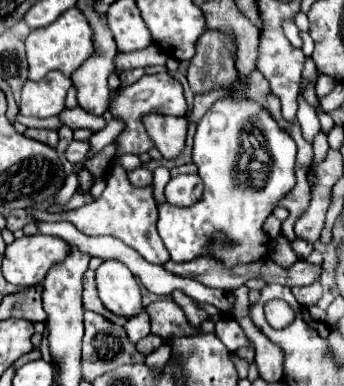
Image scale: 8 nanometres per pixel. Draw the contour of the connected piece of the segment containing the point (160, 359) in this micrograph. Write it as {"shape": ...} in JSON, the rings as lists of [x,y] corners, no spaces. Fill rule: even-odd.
{"shape":[[[164,342],[158,350],[154,350],[154,352],[150,352],[150,354],[146,356],[146,364],[148,364],[148,366],[158,366],[158,368],[162,368],[162,366],[168,362],[168,356],[170,356],[170,346],[168,346],[168,342]]]}

